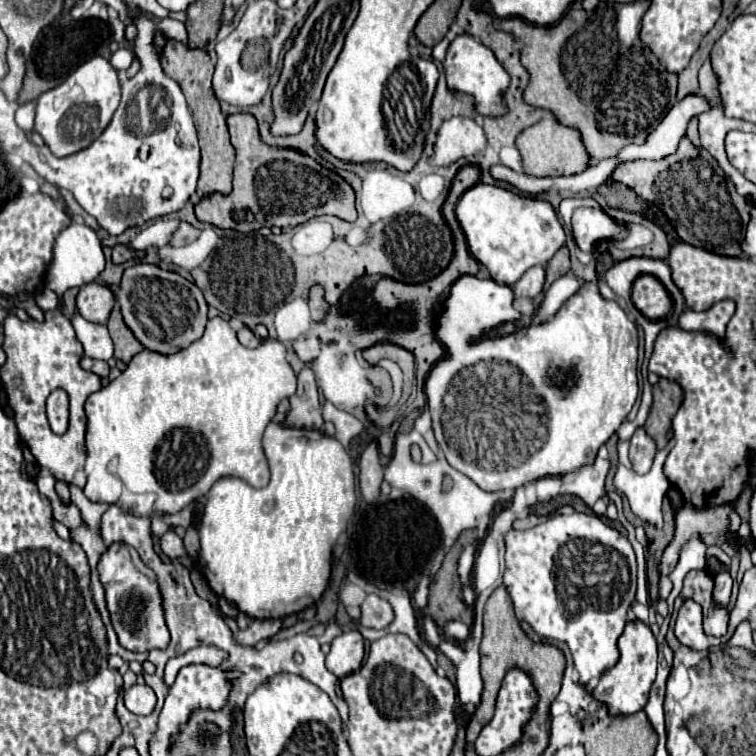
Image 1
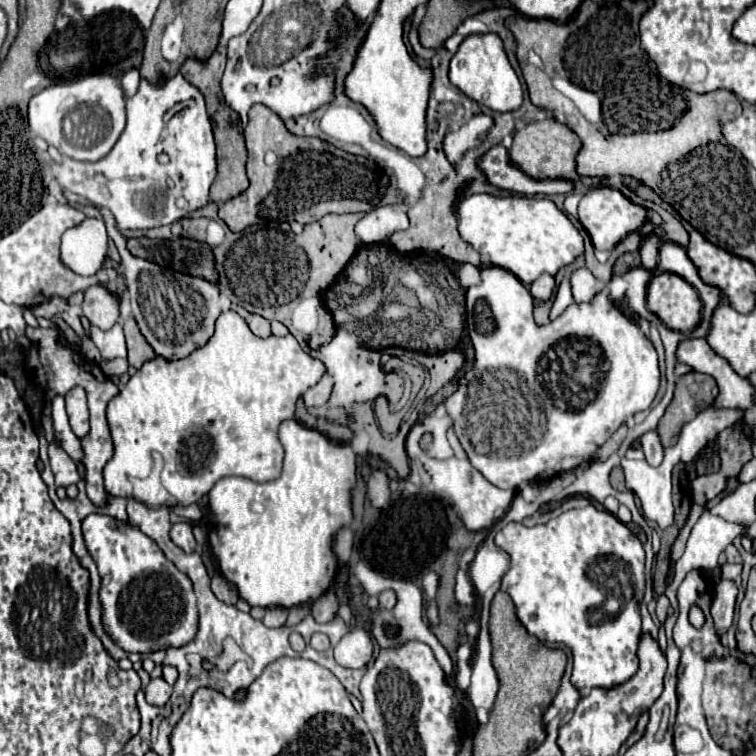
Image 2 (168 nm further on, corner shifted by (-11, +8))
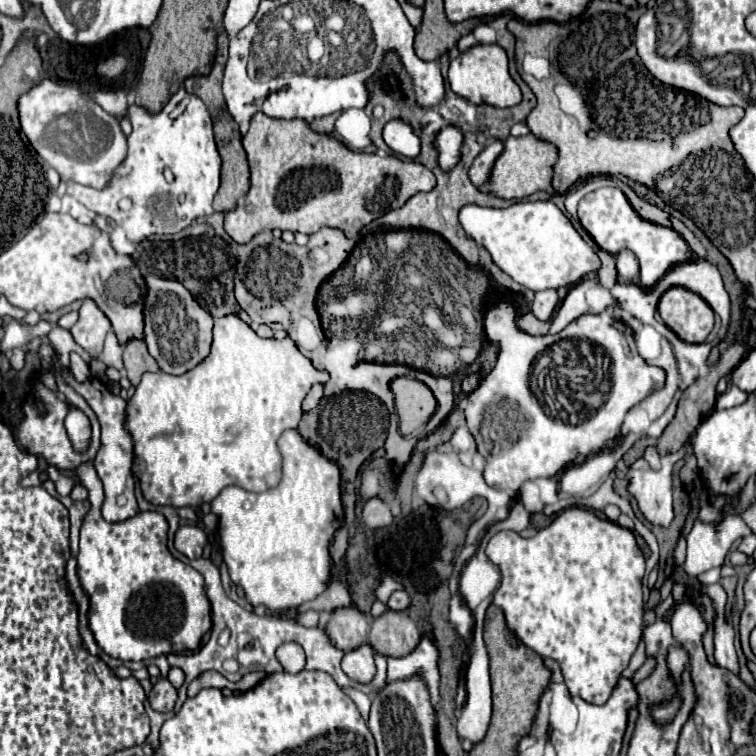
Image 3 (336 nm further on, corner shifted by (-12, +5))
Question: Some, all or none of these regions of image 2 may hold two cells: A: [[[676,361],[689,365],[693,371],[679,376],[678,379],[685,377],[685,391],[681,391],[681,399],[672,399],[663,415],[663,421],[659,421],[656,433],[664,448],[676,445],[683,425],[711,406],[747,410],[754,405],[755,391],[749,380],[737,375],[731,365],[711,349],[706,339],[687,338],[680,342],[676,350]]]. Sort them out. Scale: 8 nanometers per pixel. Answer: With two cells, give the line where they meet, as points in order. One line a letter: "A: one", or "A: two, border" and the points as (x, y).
A: two, border (693, 370), (709, 374), (714, 378), (718, 389), (713, 402), (715, 404)

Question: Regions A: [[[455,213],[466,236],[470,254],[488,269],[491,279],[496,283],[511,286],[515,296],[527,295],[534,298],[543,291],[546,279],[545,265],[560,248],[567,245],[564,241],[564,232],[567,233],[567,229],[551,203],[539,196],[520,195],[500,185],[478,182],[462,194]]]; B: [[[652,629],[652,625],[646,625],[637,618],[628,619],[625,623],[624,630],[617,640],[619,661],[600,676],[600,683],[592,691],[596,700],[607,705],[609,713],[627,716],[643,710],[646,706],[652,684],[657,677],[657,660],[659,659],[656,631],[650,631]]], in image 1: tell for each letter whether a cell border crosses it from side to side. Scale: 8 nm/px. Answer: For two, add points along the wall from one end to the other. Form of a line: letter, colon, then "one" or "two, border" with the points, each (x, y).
A: two, border (544, 266), (538, 264), (530, 267), (512, 287)
B: one

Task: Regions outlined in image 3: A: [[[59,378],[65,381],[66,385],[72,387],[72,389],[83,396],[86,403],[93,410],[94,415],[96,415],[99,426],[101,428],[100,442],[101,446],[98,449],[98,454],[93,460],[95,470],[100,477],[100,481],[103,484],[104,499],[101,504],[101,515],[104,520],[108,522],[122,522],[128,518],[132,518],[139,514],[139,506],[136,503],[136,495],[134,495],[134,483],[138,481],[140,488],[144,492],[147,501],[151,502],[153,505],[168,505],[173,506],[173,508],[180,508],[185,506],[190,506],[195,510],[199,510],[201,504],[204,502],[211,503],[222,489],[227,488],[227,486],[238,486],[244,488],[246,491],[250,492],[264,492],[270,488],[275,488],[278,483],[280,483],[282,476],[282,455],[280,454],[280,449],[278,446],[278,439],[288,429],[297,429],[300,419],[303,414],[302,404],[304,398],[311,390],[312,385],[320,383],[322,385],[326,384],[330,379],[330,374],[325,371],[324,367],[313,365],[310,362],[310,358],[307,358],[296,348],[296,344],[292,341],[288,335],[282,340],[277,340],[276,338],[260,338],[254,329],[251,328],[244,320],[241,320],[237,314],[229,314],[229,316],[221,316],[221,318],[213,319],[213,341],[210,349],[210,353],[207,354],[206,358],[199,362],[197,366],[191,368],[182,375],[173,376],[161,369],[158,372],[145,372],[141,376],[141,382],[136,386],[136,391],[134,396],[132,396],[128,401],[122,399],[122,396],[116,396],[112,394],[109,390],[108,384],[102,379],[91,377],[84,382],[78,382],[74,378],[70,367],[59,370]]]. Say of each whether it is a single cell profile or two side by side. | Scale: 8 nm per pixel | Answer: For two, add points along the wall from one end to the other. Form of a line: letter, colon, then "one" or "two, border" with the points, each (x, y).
A: two, border (127, 401), (123, 415), (123, 426), (132, 440), (132, 466), (130, 470), (135, 480)

